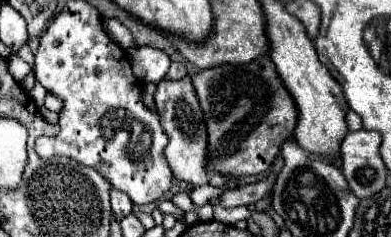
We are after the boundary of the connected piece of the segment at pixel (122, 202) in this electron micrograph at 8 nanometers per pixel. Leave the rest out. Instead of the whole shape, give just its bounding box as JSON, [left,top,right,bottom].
[111,189,133,221]

